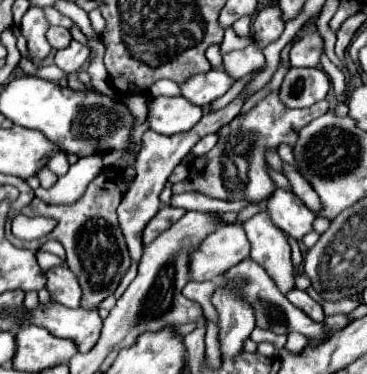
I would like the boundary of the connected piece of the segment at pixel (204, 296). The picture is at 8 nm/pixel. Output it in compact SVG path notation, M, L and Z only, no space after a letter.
M189 282L183 288L183 296L197 302L203 308L205 318L209 318L209 320L215 320L215 308L209 302L213 292L215 292L215 282Z

